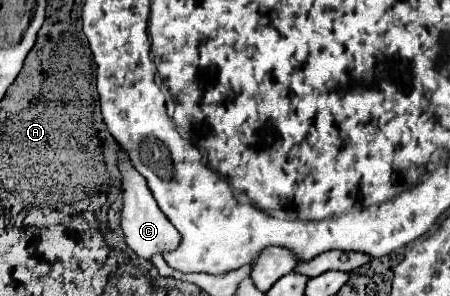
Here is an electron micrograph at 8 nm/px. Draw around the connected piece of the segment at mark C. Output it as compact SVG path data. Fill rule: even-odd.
M118 148L118 168L122 174L122 208L120 208L120 228L124 232L124 240L126 244L142 258L150 260L152 252L162 254L166 250L176 248L176 244L180 242L180 234L176 232L176 228L170 224L170 220L160 212L152 192L148 190L148 184L144 180L144 176L140 176L132 162L128 160L124 148Z

